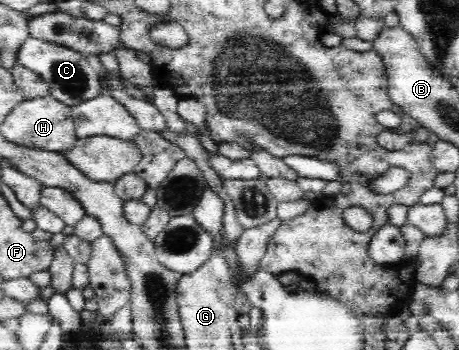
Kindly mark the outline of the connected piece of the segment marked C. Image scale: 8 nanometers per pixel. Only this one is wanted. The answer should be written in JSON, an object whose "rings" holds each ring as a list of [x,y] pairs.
{"rings":[[[29,35],[22,47],[18,49],[16,63],[38,73],[50,87],[51,97],[68,107],[95,99],[106,91],[104,83],[94,72],[88,58],[78,50],[69,46],[58,45],[57,42],[36,39]]]}

